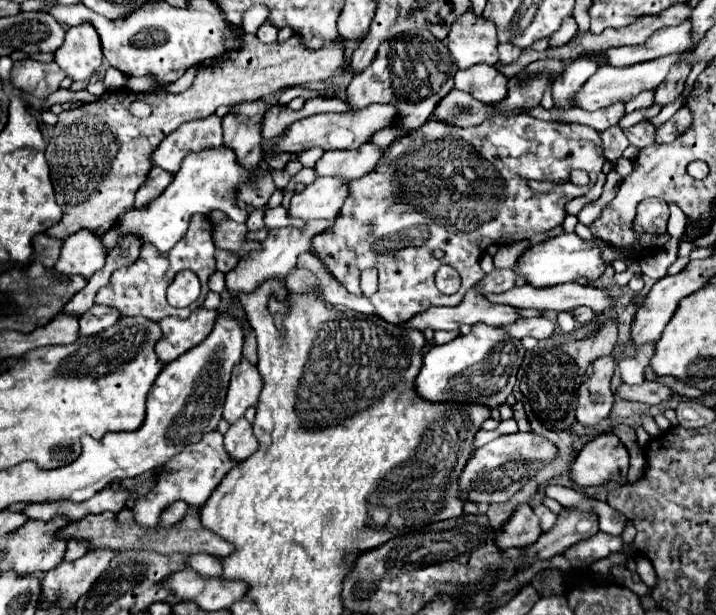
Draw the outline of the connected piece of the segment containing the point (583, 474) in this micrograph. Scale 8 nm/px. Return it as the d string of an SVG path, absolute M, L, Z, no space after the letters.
M612 431L600 433L596 439L584 443L570 469L572 481L582 487L596 487L610 479L624 485L628 483L626 475L628 449Z

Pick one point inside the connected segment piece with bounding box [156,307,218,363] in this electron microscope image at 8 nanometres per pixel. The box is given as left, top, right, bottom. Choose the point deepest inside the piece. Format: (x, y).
(180, 335)

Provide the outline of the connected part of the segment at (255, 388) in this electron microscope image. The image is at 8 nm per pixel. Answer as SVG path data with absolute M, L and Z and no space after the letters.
M246 357L236 365L230 379L230 389L224 403L224 419L234 423L244 415L244 411L258 401L258 393L262 391L262 377L256 365L252 365Z

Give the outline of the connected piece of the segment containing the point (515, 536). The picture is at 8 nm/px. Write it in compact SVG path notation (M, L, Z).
M518 505L512 519L504 525L502 533L496 535L496 545L500 549L508 547L528 547L536 543L536 539L542 535L540 521L534 515L530 505Z

